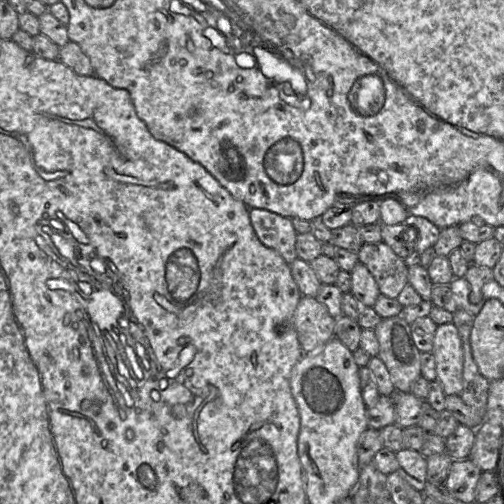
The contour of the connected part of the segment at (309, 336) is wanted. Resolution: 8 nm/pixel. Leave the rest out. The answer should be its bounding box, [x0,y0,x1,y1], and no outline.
[292,296,335,353]

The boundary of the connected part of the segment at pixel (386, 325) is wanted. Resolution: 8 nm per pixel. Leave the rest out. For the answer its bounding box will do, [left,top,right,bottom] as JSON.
[374,316,421,393]

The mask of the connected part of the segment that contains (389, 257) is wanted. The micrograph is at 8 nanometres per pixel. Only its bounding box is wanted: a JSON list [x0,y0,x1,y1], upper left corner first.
[357,243,408,298]

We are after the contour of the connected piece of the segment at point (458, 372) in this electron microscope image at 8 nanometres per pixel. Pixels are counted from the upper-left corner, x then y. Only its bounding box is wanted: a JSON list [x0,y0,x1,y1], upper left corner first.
[432,323,463,395]

